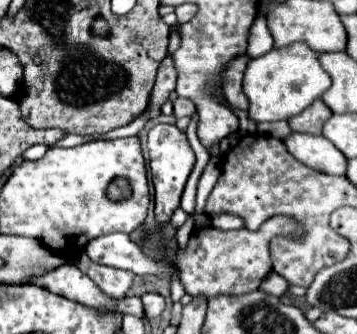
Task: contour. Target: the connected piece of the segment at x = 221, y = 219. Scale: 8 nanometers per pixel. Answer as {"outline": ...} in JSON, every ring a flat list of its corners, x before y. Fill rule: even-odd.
{"outline":[[223,213,212,217,212,226,221,230,224,229,242,229,244,228,244,221,238,216]]}

